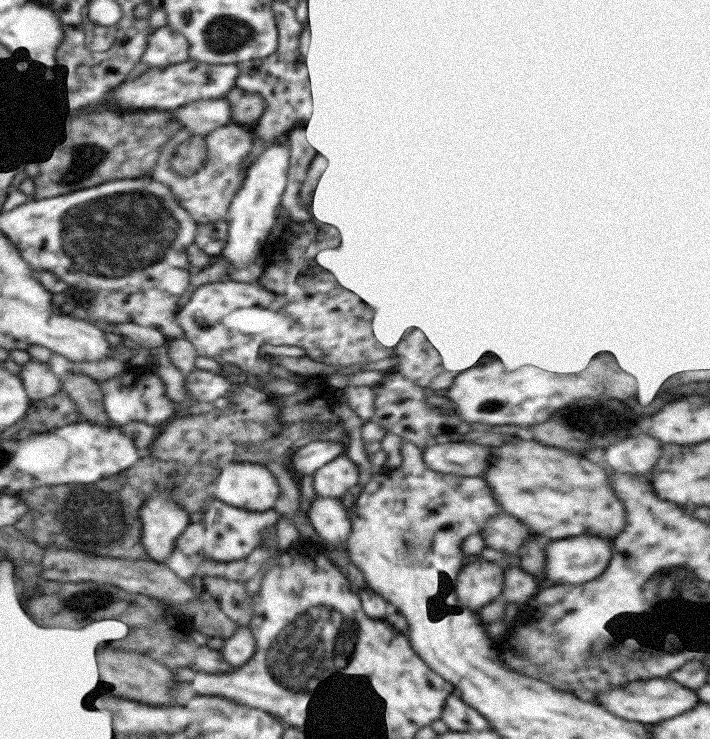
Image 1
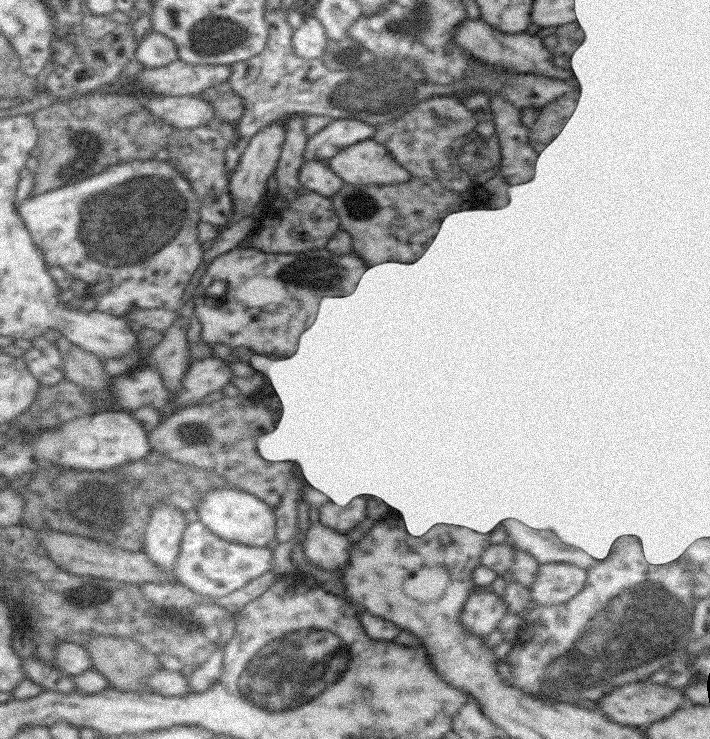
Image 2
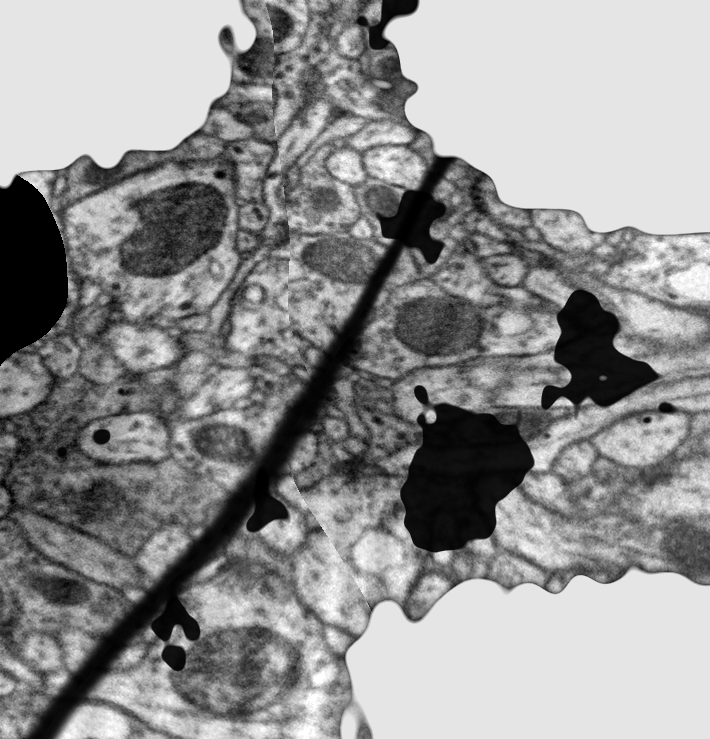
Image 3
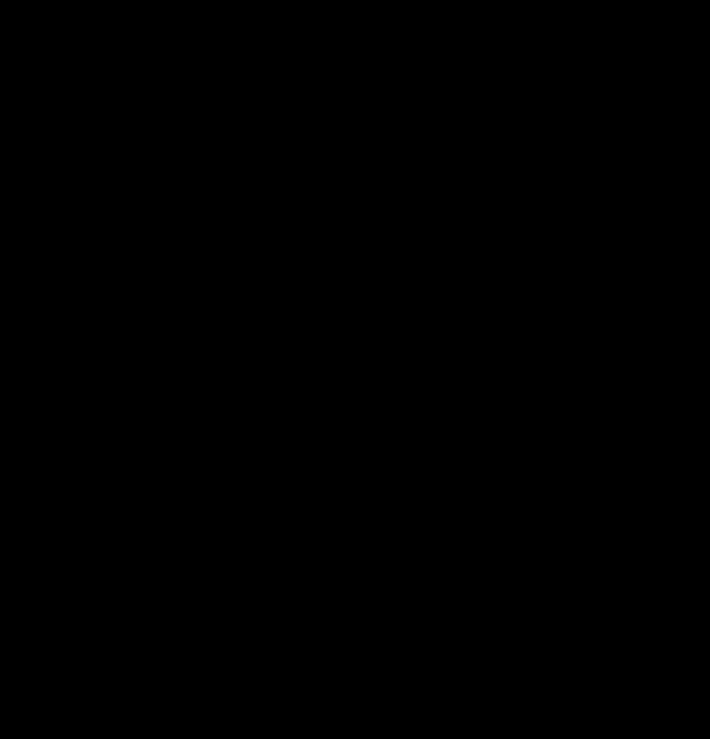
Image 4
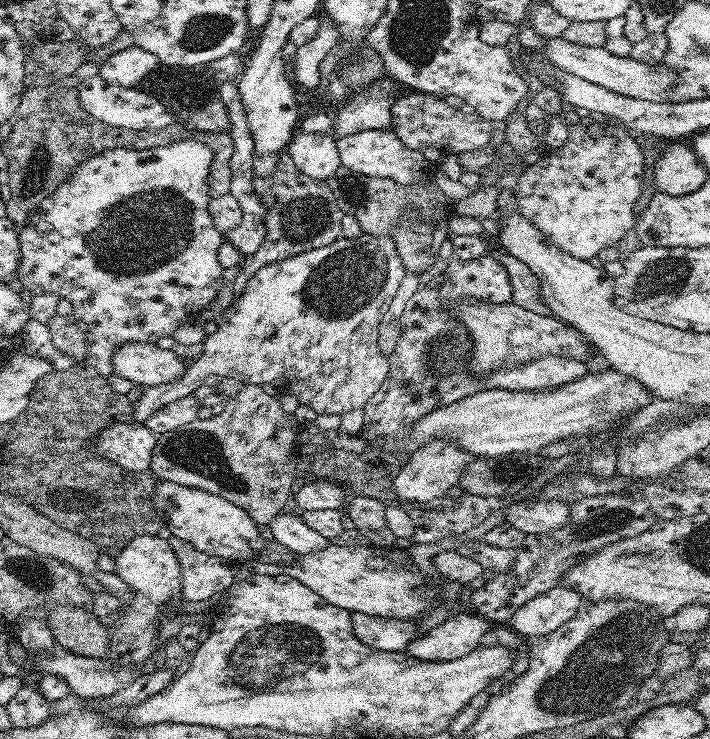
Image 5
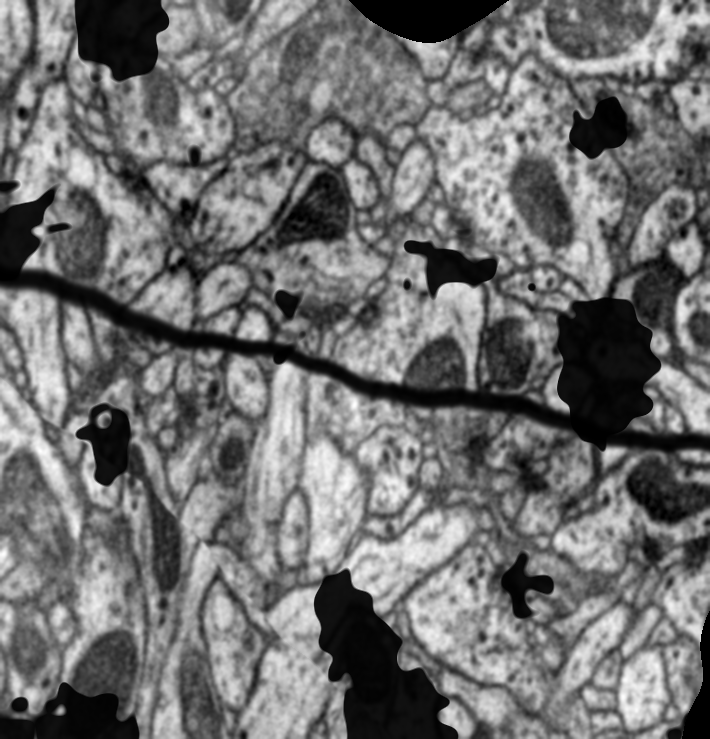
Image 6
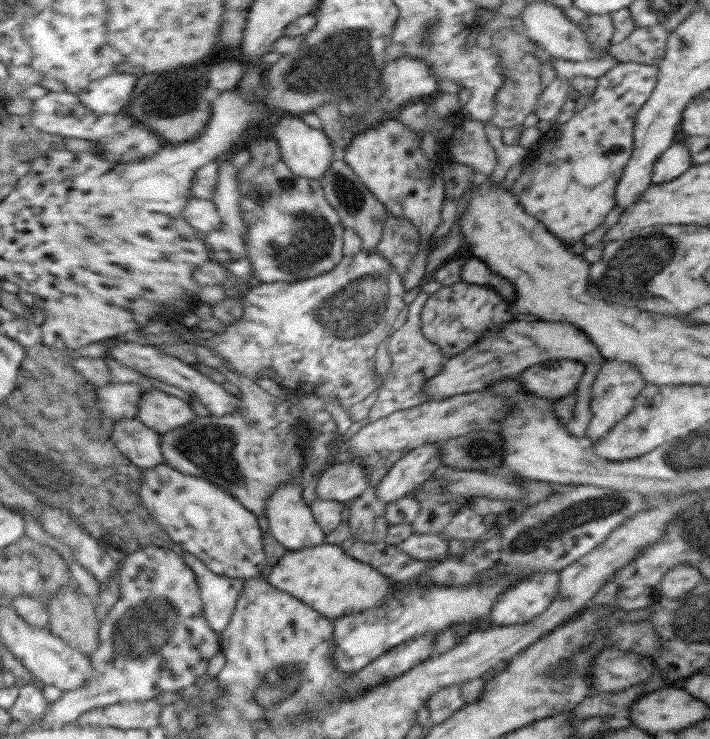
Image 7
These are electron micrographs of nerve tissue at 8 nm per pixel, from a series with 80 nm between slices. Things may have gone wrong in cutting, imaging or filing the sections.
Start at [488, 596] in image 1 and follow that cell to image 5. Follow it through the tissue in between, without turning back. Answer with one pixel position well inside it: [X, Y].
[461, 634]

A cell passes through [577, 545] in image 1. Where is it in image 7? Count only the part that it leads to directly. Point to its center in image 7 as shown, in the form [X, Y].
[529, 600]

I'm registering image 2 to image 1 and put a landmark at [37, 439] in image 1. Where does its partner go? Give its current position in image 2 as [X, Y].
[43, 428]

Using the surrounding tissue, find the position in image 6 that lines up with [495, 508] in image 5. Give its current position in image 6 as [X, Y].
[198, 443]

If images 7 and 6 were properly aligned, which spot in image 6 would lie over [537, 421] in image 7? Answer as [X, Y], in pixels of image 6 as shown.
[246, 503]

